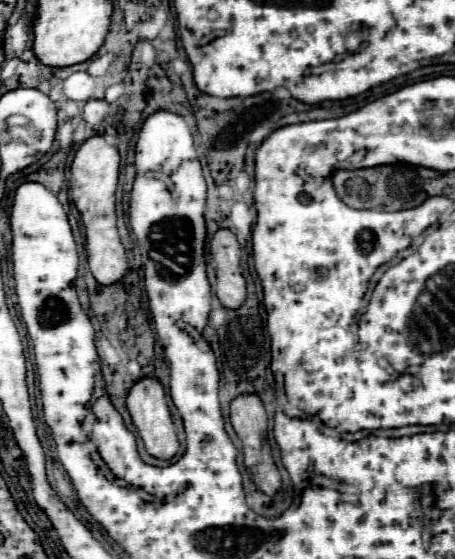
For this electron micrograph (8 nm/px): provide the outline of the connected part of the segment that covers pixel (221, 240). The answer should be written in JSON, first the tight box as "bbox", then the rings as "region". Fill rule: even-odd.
{"bbox":[210,229,246,309],"region":[[[218,229],[210,241],[210,257],[216,263],[216,295],[226,309],[238,309],[246,299],[246,281],[240,273],[240,247],[230,229]]]}

